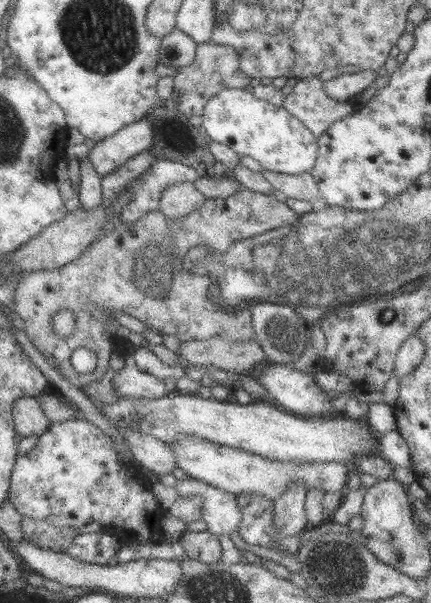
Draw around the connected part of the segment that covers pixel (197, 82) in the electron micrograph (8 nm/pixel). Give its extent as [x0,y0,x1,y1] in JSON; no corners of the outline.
[171,42,251,117]

